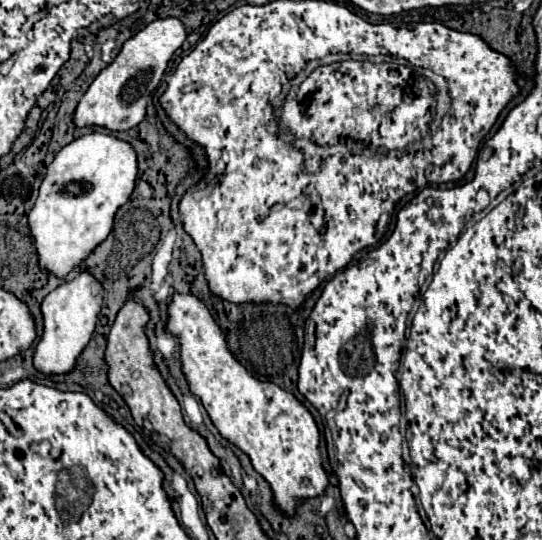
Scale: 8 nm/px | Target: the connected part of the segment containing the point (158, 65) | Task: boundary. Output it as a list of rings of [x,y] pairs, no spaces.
[[[174,17],[156,19],[134,37],[130,37],[122,45],[118,57],[110,65],[106,65],[90,83],[88,91],[84,93],[74,111],[74,125],[102,127],[108,131],[128,131],[136,127],[146,115],[146,103],[152,91],[160,85],[170,57],[184,43],[184,39],[184,25]]]

